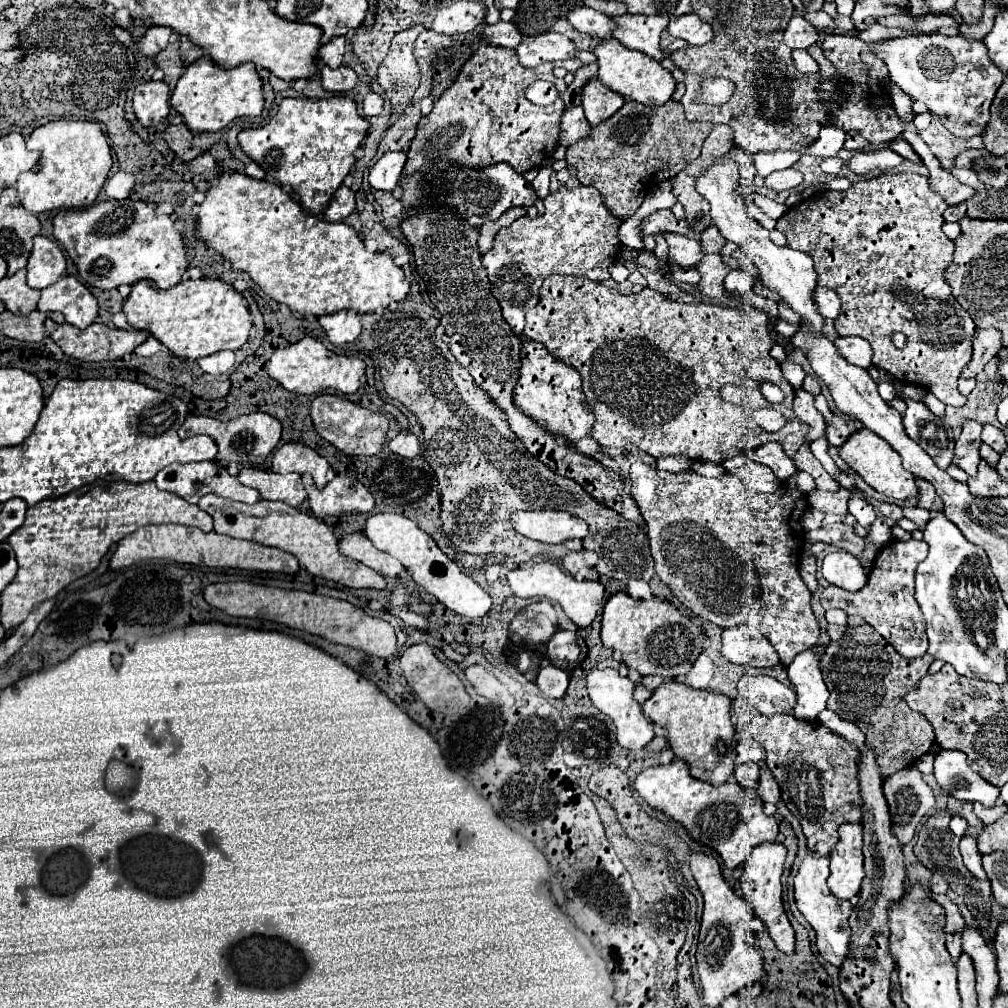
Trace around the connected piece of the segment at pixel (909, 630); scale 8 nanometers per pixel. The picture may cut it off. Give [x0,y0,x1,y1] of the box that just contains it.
[820,539,928,659]

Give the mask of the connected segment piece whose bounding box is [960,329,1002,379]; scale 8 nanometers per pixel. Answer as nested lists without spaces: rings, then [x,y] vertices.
[[[976,329],[973,338],[972,360],[970,361],[970,365],[966,367],[966,371],[961,373],[961,378],[976,378],[978,373],[982,371],[984,363],[990,357],[996,357],[998,355],[998,345],[996,343],[1002,343],[1002,335],[1000,335],[998,329]]]

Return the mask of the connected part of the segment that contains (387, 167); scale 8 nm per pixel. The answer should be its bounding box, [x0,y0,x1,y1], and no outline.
[368,151,406,191]

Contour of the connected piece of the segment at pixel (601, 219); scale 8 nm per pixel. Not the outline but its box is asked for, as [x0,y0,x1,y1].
[482,187,622,337]

